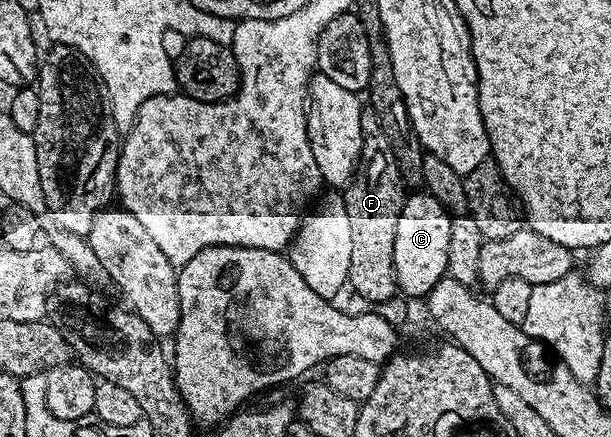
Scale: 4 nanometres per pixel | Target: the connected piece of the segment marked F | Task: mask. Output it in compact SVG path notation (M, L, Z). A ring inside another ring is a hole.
M368 105L364 106L361 113L361 137L363 151L359 154L359 166L355 168L355 176L342 192L353 241L347 282L354 294L367 298L372 305L376 305L394 300L397 295L393 241L397 238L397 217L401 217L405 186L377 113Z

